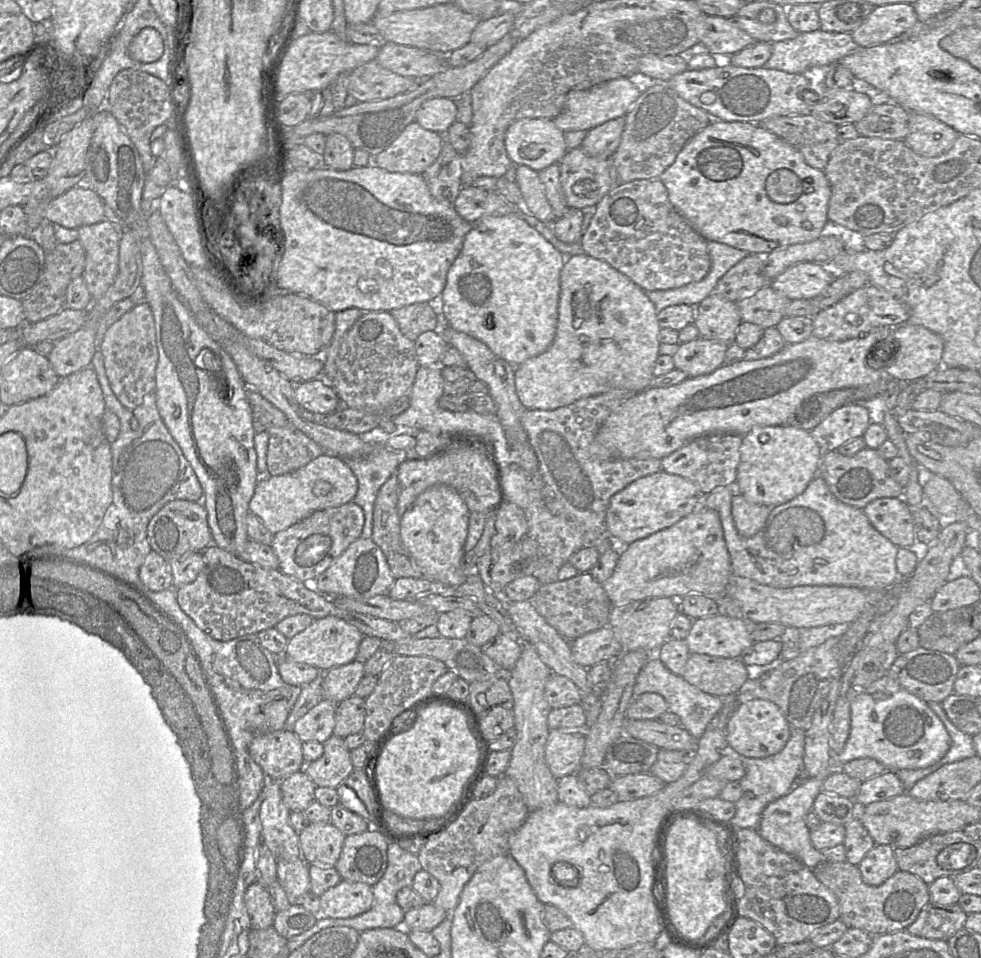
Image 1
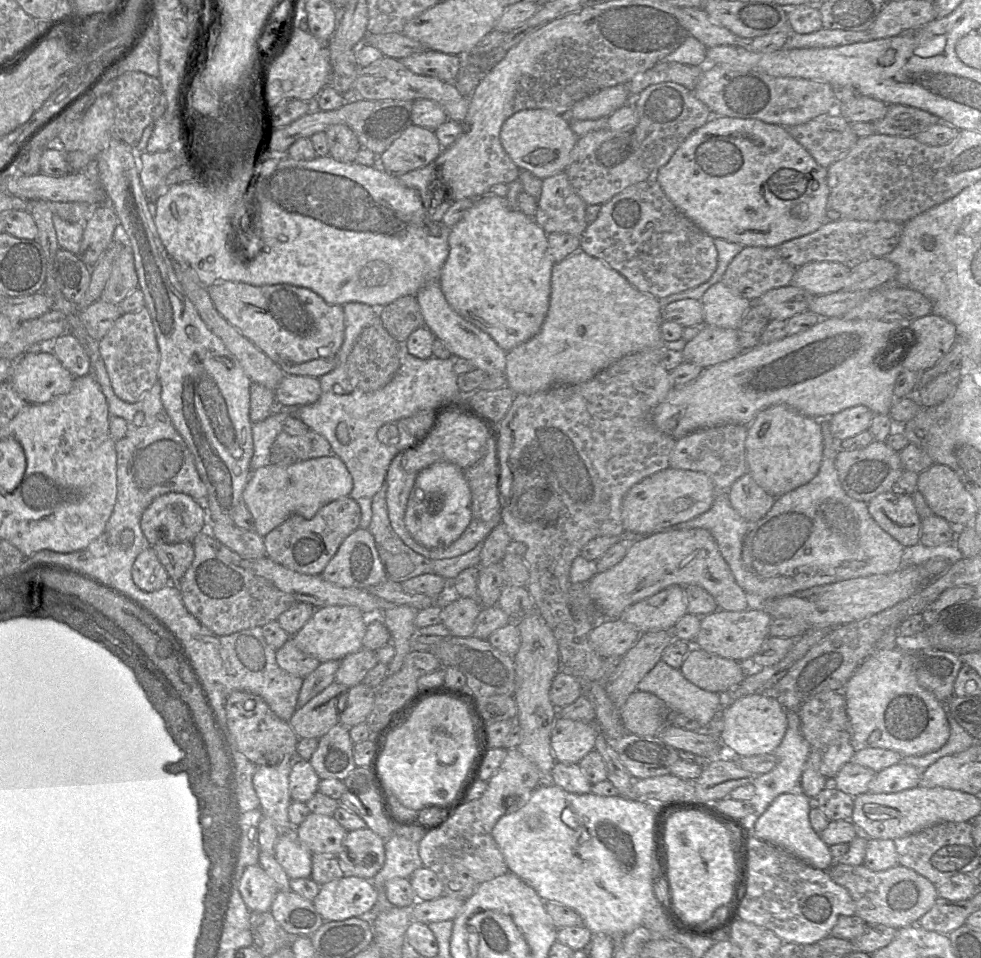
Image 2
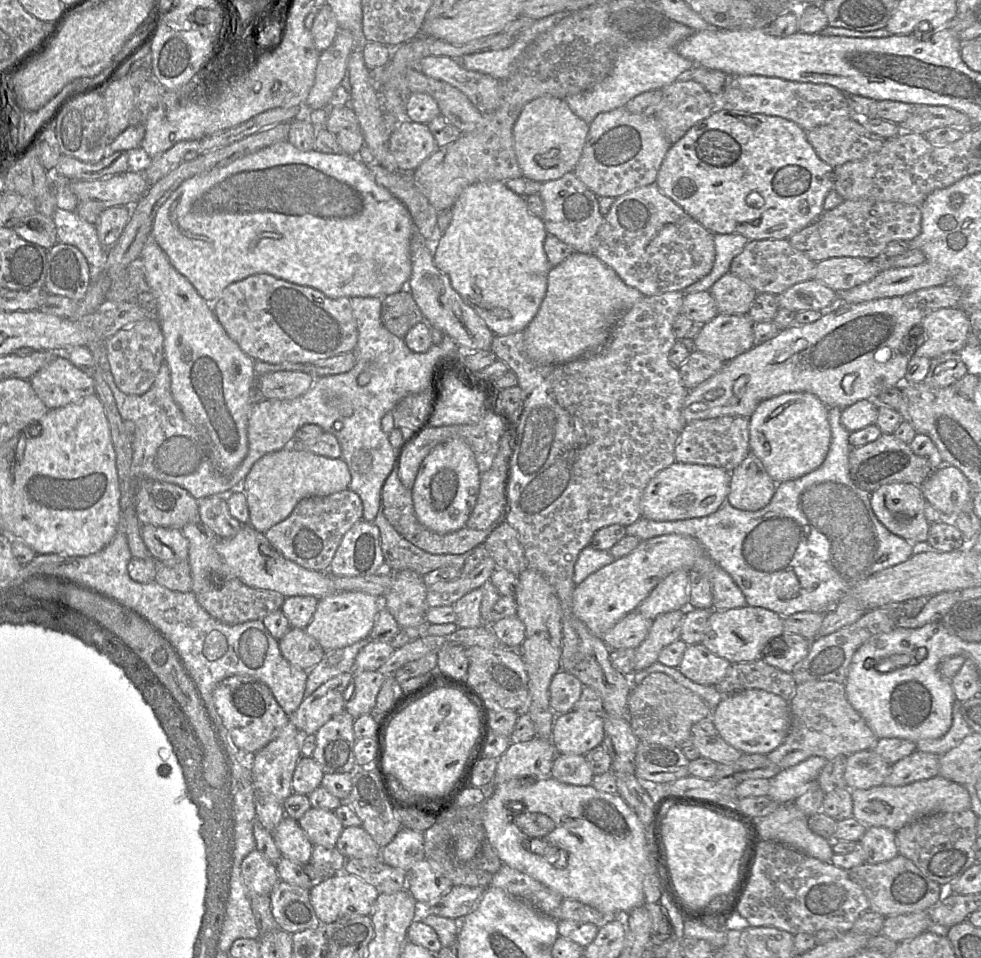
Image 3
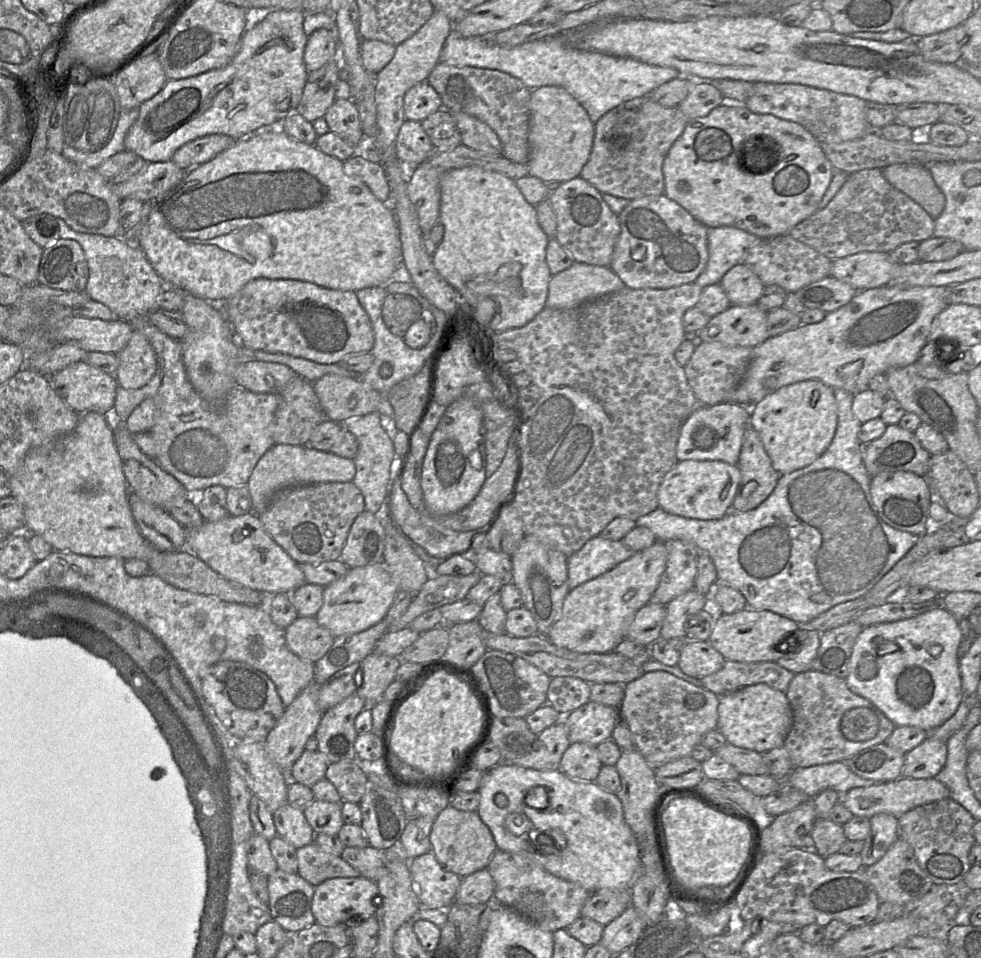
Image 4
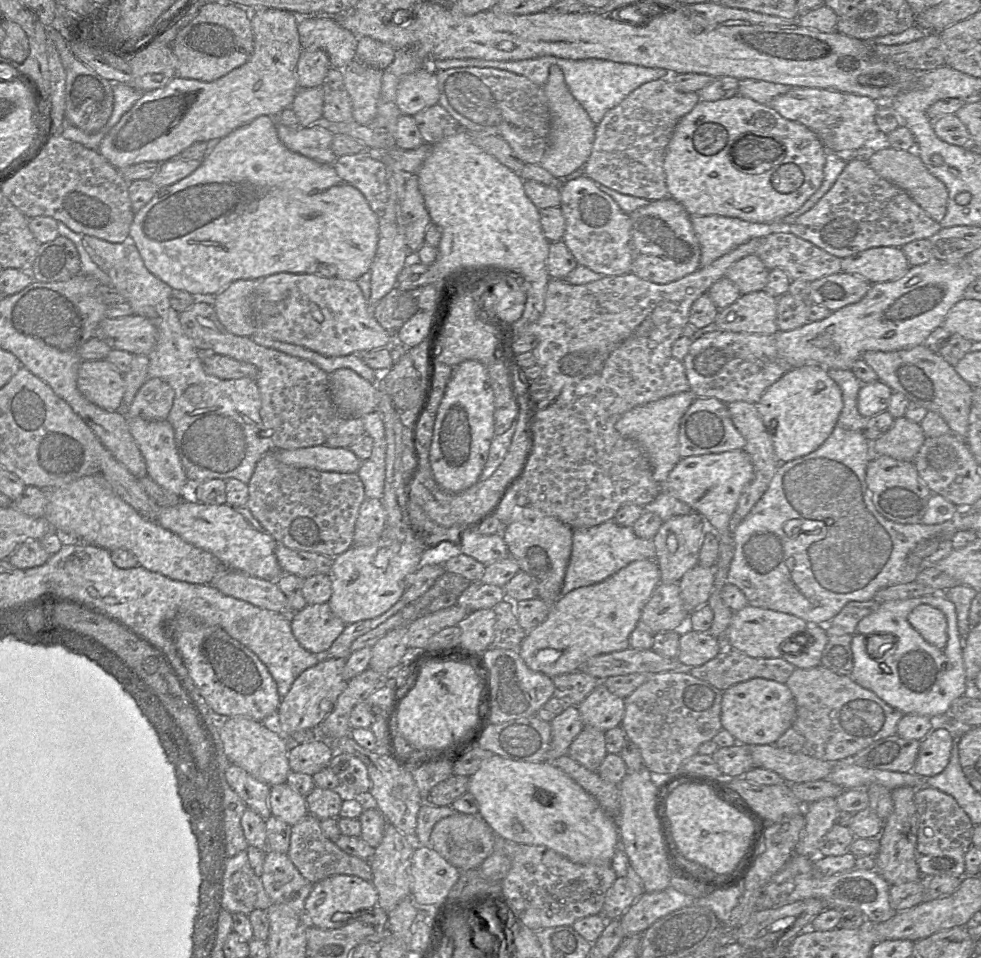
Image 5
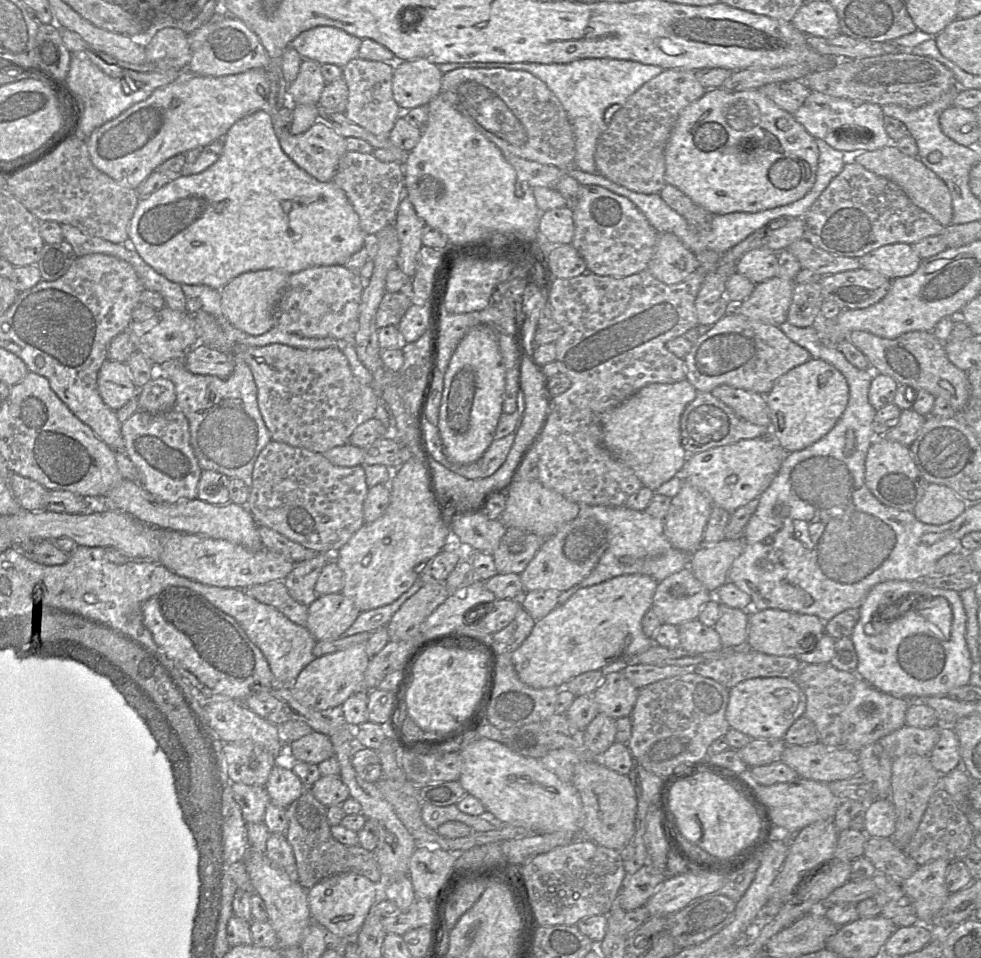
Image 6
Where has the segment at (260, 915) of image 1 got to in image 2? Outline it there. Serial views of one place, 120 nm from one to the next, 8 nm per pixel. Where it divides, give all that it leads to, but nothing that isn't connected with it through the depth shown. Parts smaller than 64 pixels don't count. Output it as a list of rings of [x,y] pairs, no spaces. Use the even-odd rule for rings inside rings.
[[[259,865],[248,866],[240,880],[240,893],[251,912],[270,911],[278,889],[273,879]]]

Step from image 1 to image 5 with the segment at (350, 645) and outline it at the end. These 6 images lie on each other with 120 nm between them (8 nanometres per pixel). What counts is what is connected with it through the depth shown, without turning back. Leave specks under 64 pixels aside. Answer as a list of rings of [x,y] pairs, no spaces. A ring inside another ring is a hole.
[[[416,533],[414,543],[399,542],[381,536],[371,545],[351,546],[342,554],[331,557],[333,558],[333,564],[328,574],[332,584],[332,594],[328,601],[331,611],[346,625],[375,618],[386,612],[401,598],[405,587],[405,579],[409,573],[415,573],[425,548],[426,546],[417,538]]]

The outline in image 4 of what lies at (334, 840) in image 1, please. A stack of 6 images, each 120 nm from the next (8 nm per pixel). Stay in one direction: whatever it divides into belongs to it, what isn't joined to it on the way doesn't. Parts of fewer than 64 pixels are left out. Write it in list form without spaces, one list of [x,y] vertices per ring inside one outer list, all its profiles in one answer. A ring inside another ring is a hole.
[[[314,799],[303,810],[315,834],[337,835],[344,825],[342,803]]]

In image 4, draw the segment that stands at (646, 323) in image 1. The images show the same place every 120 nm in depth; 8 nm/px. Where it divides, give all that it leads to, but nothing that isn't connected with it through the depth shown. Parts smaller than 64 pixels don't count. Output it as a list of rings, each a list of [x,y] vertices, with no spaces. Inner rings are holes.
[[[574,262],[568,269],[552,275],[546,307],[573,309],[626,285],[610,267]]]

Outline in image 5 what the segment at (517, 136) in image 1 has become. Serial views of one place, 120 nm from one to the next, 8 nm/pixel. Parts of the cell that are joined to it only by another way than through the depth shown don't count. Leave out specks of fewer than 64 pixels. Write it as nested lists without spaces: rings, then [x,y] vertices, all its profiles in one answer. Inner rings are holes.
[[[552,65],[543,87],[551,112],[551,132],[548,147],[539,165],[556,178],[566,178],[582,169],[587,162],[595,140],[596,125],[566,85],[561,69]]]

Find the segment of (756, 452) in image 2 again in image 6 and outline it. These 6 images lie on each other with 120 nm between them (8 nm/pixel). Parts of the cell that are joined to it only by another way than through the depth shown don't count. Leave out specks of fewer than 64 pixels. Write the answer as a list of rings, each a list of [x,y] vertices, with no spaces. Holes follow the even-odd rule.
[[[810,358],[780,376],[765,397],[771,420],[770,436],[791,453],[817,442],[835,426],[848,404],[849,387],[834,366]]]

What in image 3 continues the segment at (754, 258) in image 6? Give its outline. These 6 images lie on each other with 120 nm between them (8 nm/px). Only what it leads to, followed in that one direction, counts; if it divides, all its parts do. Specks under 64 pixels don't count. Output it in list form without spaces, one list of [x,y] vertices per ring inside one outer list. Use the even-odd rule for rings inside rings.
[[[728,272],[709,290],[719,314],[747,315],[757,292],[746,282]]]

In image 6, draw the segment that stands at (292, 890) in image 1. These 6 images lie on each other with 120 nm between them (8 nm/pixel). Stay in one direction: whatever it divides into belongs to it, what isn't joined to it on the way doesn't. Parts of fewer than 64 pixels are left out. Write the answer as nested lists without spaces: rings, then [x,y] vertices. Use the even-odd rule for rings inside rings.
[[[275,765],[265,785],[270,801],[287,808],[299,798],[305,786],[290,767]]]

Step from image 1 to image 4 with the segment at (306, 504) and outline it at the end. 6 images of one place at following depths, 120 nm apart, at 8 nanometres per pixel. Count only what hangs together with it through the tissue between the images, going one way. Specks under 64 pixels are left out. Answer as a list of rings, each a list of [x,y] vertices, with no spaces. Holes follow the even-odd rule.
[[[275,444],[259,459],[247,482],[252,512],[256,515],[263,513],[272,496],[284,488],[324,482],[350,482],[355,472],[352,459],[318,451],[308,445]]]

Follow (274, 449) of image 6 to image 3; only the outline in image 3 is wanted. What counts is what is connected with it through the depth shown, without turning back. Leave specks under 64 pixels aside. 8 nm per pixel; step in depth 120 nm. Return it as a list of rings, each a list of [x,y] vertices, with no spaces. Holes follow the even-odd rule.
[[[350,489],[327,496],[301,499],[291,514],[273,525],[264,534],[270,544],[285,558],[303,568],[327,572],[344,534],[363,518],[360,497]]]

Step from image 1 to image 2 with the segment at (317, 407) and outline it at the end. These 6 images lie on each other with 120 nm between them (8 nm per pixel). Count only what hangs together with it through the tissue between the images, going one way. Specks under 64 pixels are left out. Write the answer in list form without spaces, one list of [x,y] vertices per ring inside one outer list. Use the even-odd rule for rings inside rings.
[[[285,374],[274,395],[278,406],[304,406],[319,399],[321,386],[318,378]]]

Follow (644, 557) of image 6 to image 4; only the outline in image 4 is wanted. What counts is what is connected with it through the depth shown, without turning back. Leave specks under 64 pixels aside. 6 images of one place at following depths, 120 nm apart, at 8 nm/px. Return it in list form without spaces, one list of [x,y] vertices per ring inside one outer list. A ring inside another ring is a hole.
[[[597,535],[567,559],[570,590],[613,569],[635,554],[622,540],[612,541]]]

